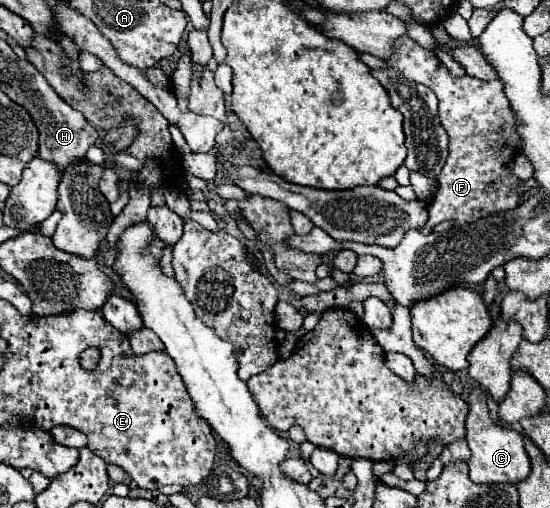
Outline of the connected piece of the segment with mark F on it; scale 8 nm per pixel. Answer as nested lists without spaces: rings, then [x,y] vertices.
[[[402,39],[394,59],[386,61],[390,67],[398,69],[406,79],[428,85],[438,97],[438,113],[442,125],[450,135],[450,155],[438,177],[438,193],[428,205],[428,221],[418,231],[428,235],[442,221],[452,219],[454,225],[466,225],[482,215],[514,209],[520,195],[514,191],[518,179],[508,173],[508,163],[518,151],[518,131],[514,123],[514,113],[510,111],[508,99],[502,91],[502,83],[486,83],[474,77],[454,79],[448,69],[430,55],[424,47],[418,47],[412,39]]]

